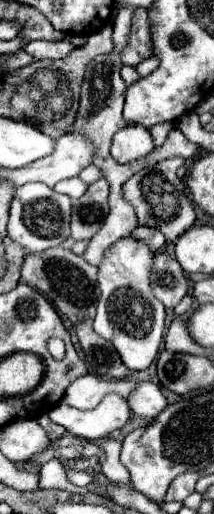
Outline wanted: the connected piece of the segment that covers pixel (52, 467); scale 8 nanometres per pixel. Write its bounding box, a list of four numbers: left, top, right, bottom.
[38,458,94,495]

